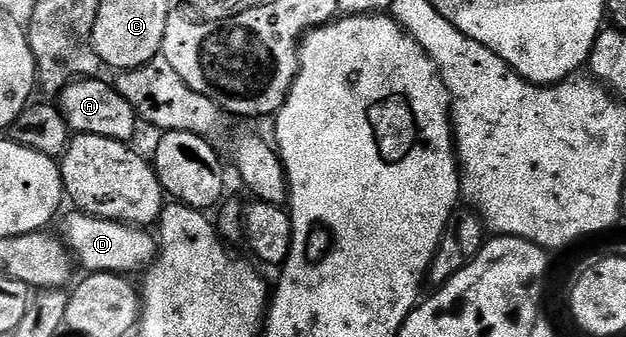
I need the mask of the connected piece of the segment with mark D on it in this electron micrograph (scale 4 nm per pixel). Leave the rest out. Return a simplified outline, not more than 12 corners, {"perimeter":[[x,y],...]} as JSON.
{"perimeter":[[62,215],[60,239],[90,272],[144,273],[159,244],[141,226]]}

